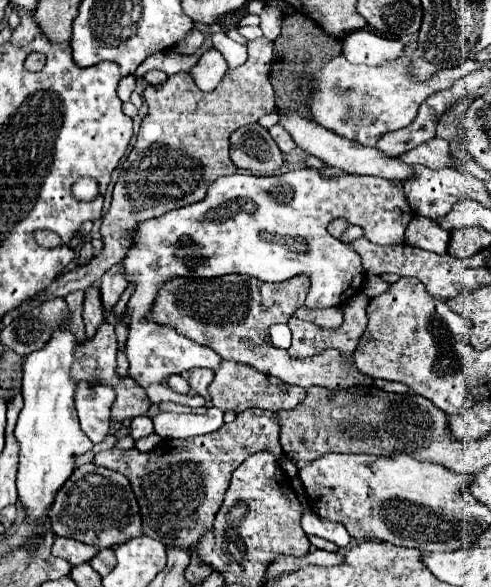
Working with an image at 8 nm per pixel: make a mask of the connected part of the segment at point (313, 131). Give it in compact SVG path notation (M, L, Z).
M279 112L279 124L291 134L291 138L295 140L295 144L299 148L303 148L307 154L317 156L325 164L335 166L339 170L345 170L345 172L351 172L351 174L379 176L379 178L387 178L387 180L405 180L407 176L411 176L411 166L409 164L403 164L397 158L387 158L377 148L365 148L365 146L361 146L357 142L351 142L343 136L337 136L335 132L329 132L329 130L321 128L317 122L305 118L305 116L297 116L293 112Z

